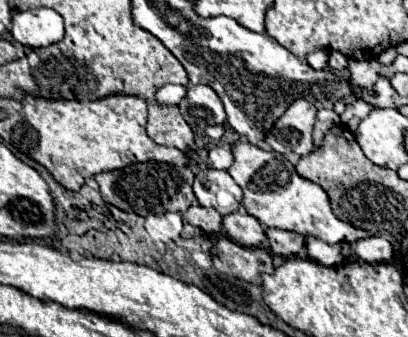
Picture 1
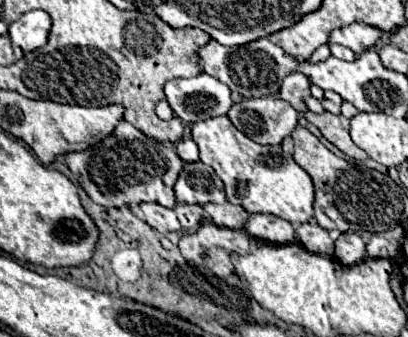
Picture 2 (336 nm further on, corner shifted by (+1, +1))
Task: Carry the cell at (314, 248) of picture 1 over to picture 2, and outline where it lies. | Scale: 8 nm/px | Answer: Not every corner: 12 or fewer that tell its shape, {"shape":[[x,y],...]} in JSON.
{"shape":[[342,233],[334,243],[334,257],[342,265],[366,257],[364,241],[356,233]]}

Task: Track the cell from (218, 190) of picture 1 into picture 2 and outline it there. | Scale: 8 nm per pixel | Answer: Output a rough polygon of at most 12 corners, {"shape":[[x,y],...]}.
{"shape":[[186,163],[176,185],[182,203],[224,203],[212,167]]}

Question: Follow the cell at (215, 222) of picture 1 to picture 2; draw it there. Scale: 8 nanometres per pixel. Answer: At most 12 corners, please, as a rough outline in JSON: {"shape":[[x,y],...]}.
{"shape":[[206,203],[212,223],[244,229],[248,213],[232,203]]}

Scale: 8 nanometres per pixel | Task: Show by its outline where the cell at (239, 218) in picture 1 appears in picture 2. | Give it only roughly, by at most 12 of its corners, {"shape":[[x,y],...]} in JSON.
{"shape":[[276,215],[248,217],[250,237],[276,243],[296,241],[294,227]]}

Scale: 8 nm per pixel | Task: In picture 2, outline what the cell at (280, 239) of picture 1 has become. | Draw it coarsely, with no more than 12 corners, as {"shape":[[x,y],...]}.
{"shape":[[314,223],[296,225],[296,239],[310,253],[330,253],[328,231]]}

